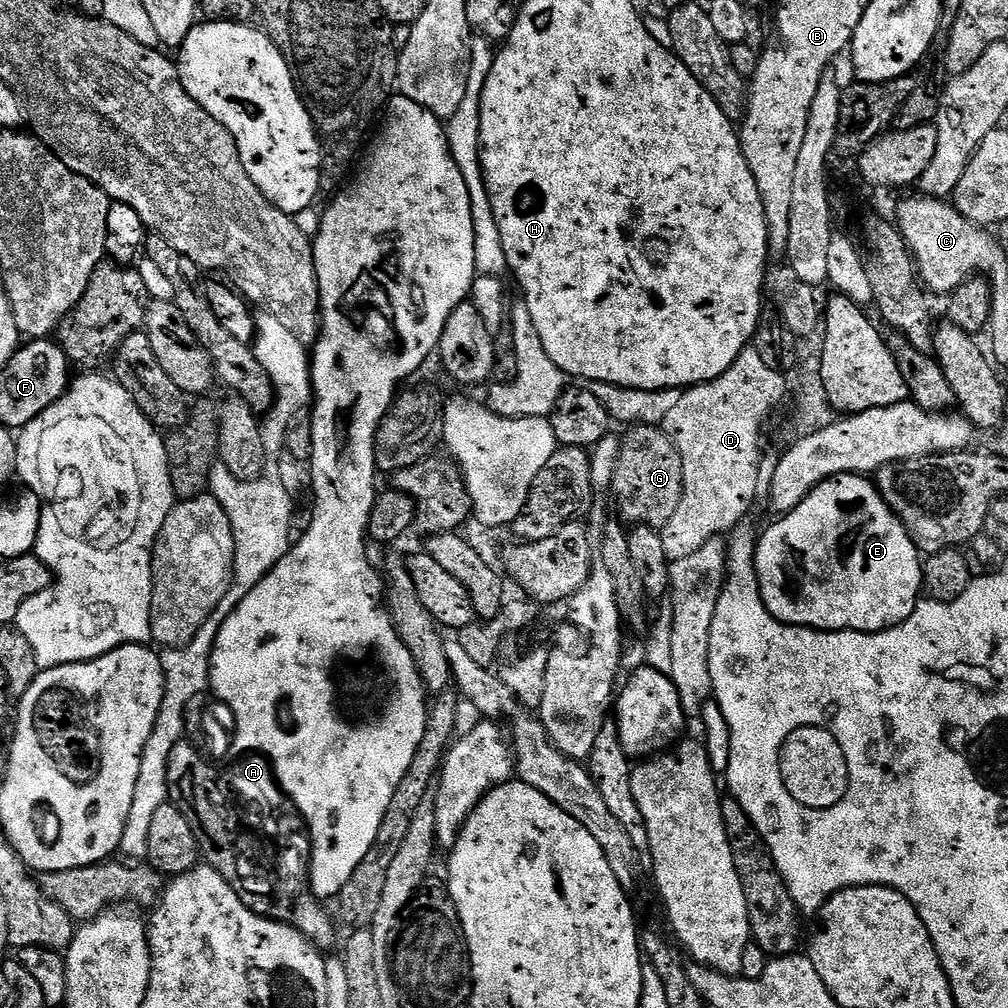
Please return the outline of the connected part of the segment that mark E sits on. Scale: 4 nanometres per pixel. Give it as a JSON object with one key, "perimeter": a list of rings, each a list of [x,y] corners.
{"perimeter":[[[849,474],[831,476],[829,480],[817,484],[802,502],[798,502],[798,506],[794,506],[794,510],[783,513],[764,533],[759,533],[756,542],[756,577],[760,583],[760,593],[766,610],[774,619],[784,624],[794,624],[797,628],[816,628],[820,632],[885,632],[887,628],[906,622],[906,618],[914,614],[922,599],[924,566],[920,549],[912,541],[899,518],[890,510],[890,506],[886,506],[875,483],[867,475]]]}

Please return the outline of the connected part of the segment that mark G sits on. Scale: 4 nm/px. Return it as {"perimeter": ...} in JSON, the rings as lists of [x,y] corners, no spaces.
{"perimeter":[[[638,424],[625,432],[628,433],[623,433],[620,441],[620,453],[610,489],[611,495],[616,495],[619,519],[628,526],[663,530],[678,511],[678,502],[682,502],[682,458],[663,427]]]}

